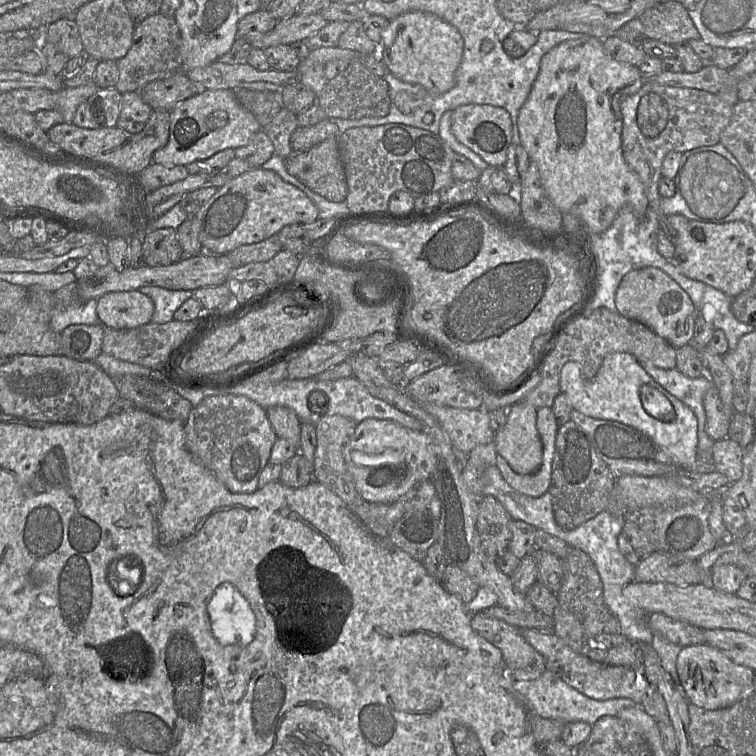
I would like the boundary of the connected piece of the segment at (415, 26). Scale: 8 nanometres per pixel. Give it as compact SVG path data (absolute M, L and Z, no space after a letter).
M411 11L389 20L381 37L383 62L396 78L421 85L432 95L444 94L454 87L464 48L463 38L456 27L435 14Z

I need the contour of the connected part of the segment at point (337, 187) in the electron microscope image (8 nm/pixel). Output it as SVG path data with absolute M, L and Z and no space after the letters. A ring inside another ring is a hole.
M331 136L305 152L284 158L289 174L332 202L346 200L348 186L338 137Z

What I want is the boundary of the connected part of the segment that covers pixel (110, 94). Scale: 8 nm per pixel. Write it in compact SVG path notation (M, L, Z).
M99 88L88 98L96 120L104 127L114 127L120 117L122 94L115 88Z

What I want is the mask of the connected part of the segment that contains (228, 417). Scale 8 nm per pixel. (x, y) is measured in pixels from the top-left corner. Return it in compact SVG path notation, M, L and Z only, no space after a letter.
M243 395L206 397L185 422L185 445L232 493L252 493L277 439L266 409Z

